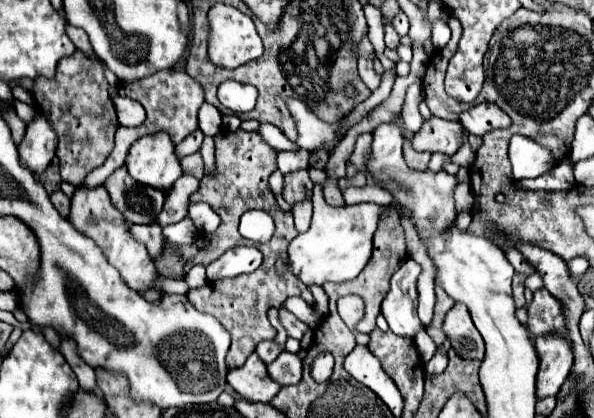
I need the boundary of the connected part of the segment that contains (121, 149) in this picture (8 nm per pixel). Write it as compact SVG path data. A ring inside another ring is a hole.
M162 70L160 74L154 74L152 78L144 78L142 82L132 82L128 86L124 86L124 82L118 88L120 96L128 96L132 100L138 100L144 110L146 110L146 120L144 124L136 126L136 128L118 128L116 132L116 146L112 150L112 154L108 156L108 160L94 168L82 182L82 186L100 186L104 184L104 180L120 166L124 166L126 156L128 156L128 148L132 146L132 142L136 142L142 136L148 134L156 134L156 132L168 132L172 136L172 142L178 144L182 142L186 136L190 136L196 128L198 128L198 110L204 104L204 94L202 94L202 86L198 82L194 82L184 70Z

